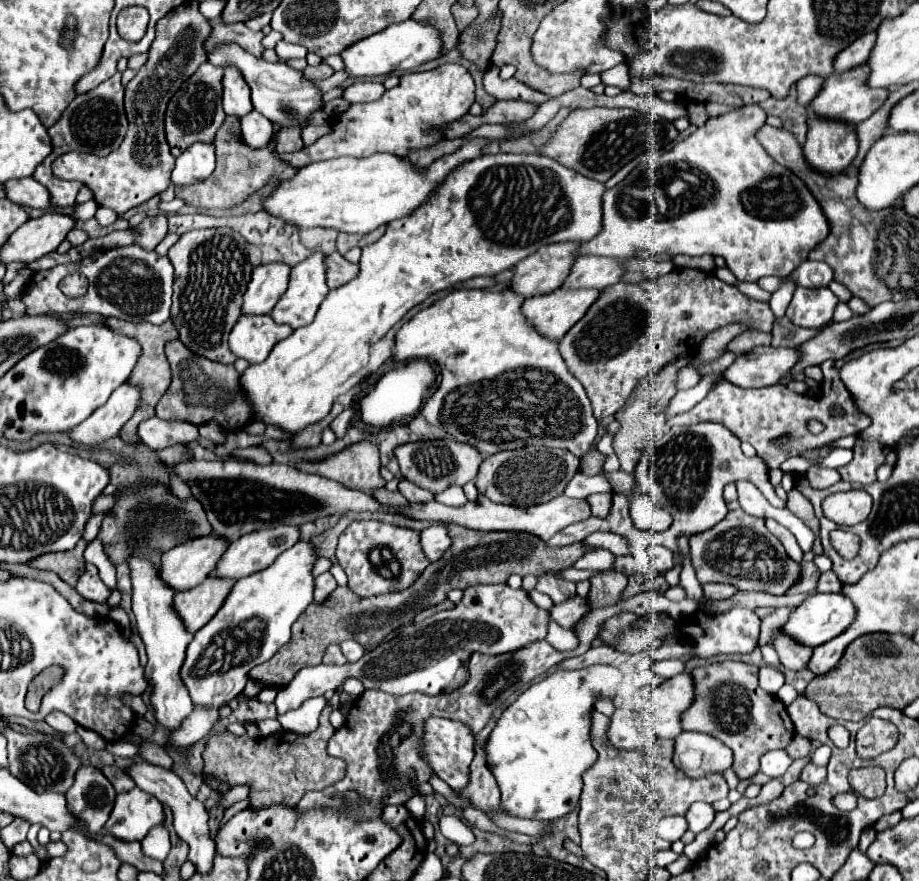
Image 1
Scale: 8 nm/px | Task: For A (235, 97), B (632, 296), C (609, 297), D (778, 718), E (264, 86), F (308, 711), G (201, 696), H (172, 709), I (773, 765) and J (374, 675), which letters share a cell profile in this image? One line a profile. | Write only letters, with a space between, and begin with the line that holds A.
A
B C
D
E
F
G
H
I
J

